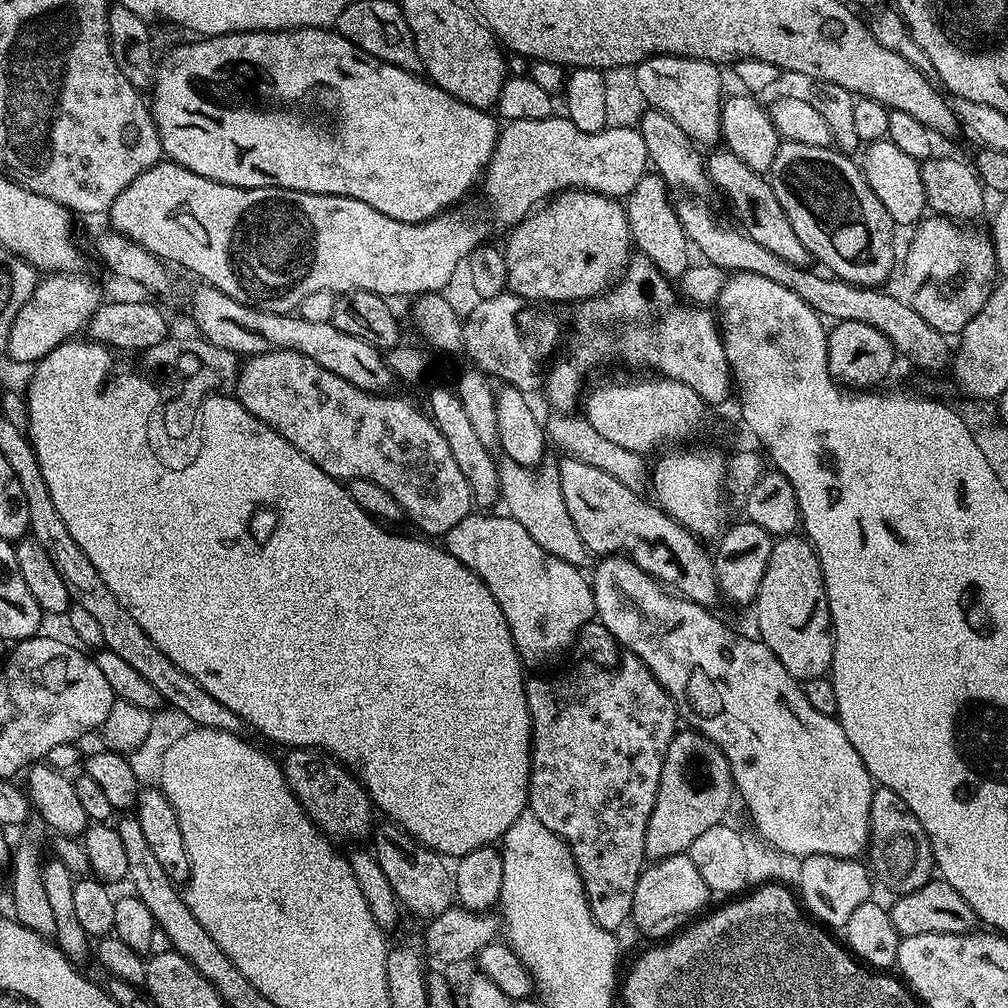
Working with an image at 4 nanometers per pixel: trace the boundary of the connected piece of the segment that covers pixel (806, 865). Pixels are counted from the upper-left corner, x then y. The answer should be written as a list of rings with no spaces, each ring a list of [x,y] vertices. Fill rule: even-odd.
[[[814,854],[803,857],[799,864],[799,899],[802,901],[803,907],[821,925],[827,926],[829,929],[843,929],[844,924],[850,922],[850,914],[854,914],[854,910],[858,910],[858,906],[862,906],[862,902],[873,899],[873,873],[867,863],[861,862],[859,859],[834,858],[830,854]]]

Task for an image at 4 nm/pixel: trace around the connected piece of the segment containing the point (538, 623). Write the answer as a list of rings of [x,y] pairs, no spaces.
[[[470,514],[462,518],[462,522],[458,522],[458,526],[454,526],[454,530],[448,532],[446,537],[448,552],[474,574],[478,574],[482,582],[486,582],[490,594],[494,594],[494,602],[498,602],[498,606],[502,606],[502,614],[506,614],[516,653],[529,669],[558,659],[571,644],[573,647],[577,643],[580,628],[589,624],[596,615],[596,603],[589,577],[587,575],[584,577],[580,573],[583,571],[577,565],[542,550],[542,546],[538,546],[538,542],[534,542],[534,538],[526,534],[526,526],[519,524],[514,517],[507,514],[476,515]]]

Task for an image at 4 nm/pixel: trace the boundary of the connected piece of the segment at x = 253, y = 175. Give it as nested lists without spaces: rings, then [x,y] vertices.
[[[292,28],[289,32],[231,32],[225,36],[193,39],[193,44],[180,44],[168,57],[159,61],[156,83],[150,89],[150,107],[158,130],[164,156],[173,164],[181,164],[202,178],[239,188],[285,188],[327,196],[345,196],[366,202],[398,222],[417,224],[451,209],[472,187],[481,183],[485,168],[496,149],[501,125],[491,111],[475,108],[439,88],[437,84],[415,72],[407,72],[390,62],[366,54],[335,30],[326,28]]]

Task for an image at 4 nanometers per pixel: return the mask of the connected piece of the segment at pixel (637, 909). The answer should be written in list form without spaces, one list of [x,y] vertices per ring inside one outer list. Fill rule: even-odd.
[[[681,854],[665,860],[657,860],[645,867],[638,878],[638,886],[634,886],[631,927],[634,926],[642,935],[649,936],[652,942],[663,941],[687,928],[693,920],[697,919],[709,907],[708,899],[710,899],[710,893],[706,881],[702,878],[702,874],[698,874],[698,869],[694,867],[694,862],[690,862],[688,855]]]

